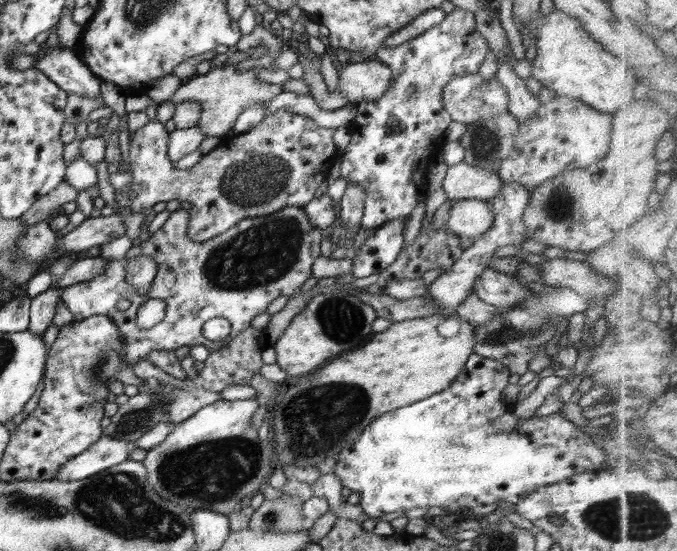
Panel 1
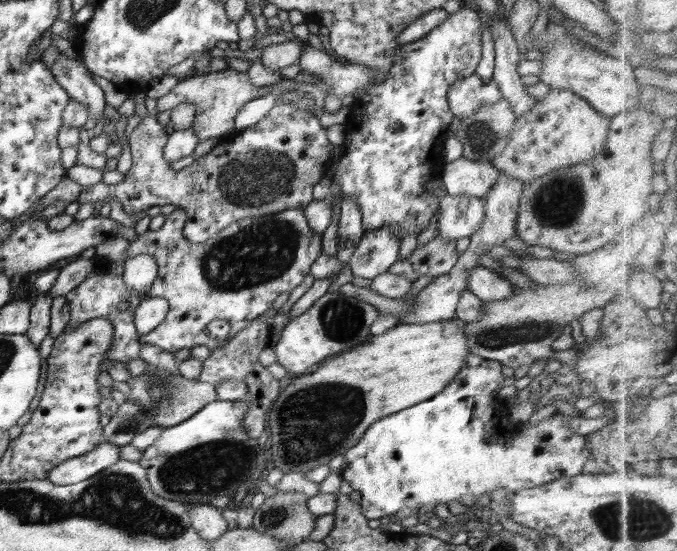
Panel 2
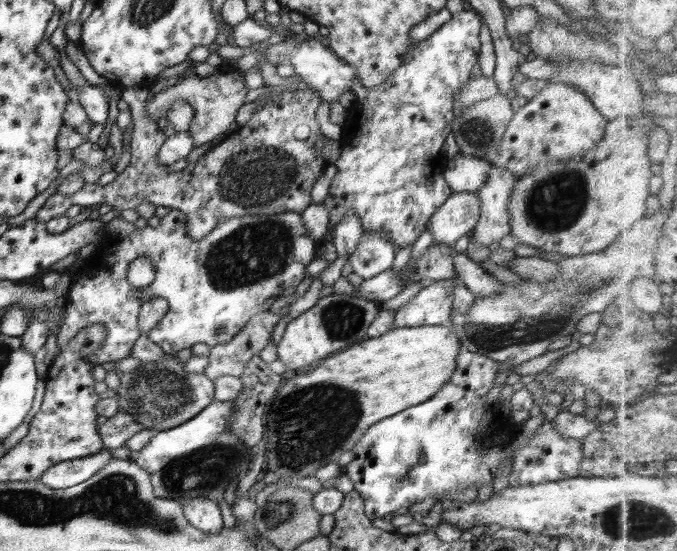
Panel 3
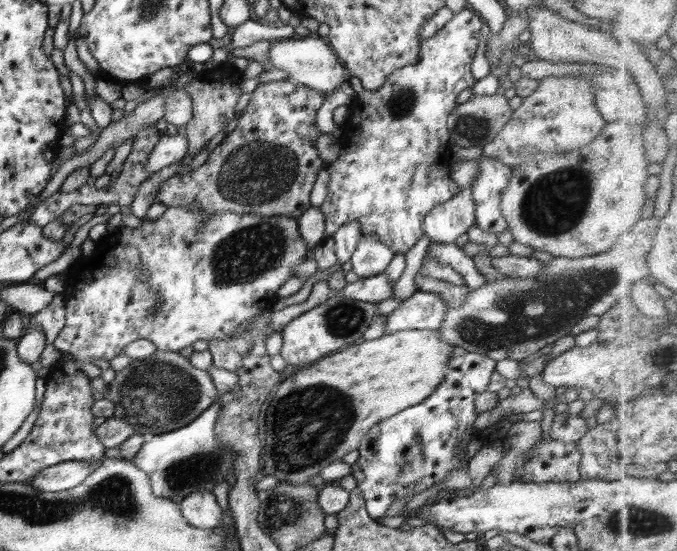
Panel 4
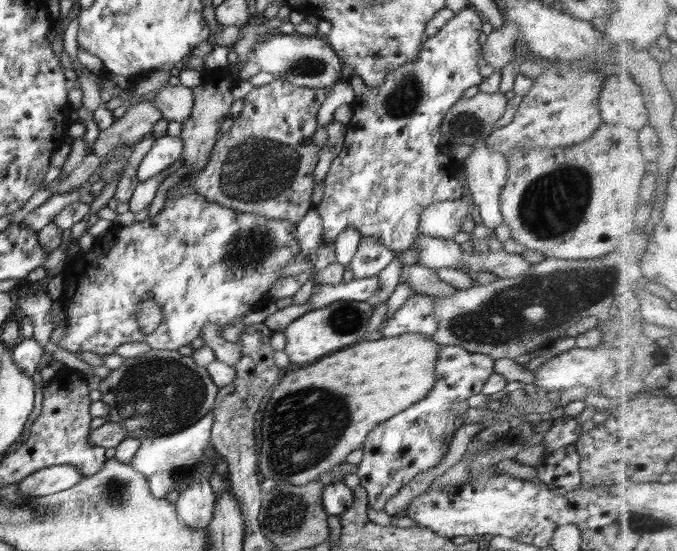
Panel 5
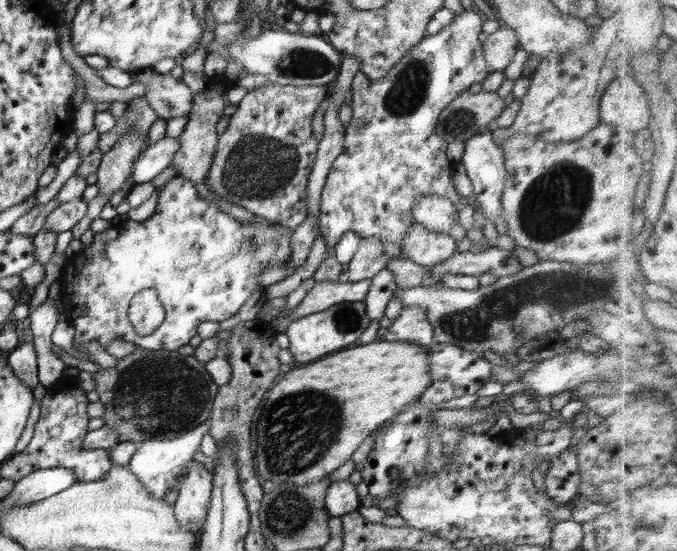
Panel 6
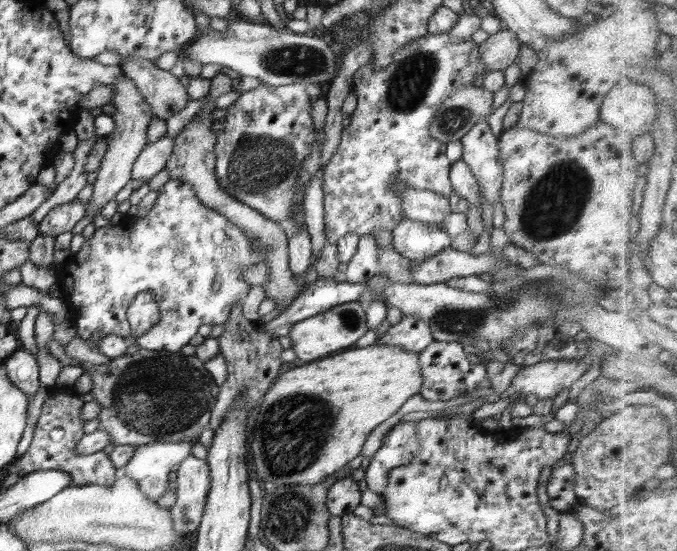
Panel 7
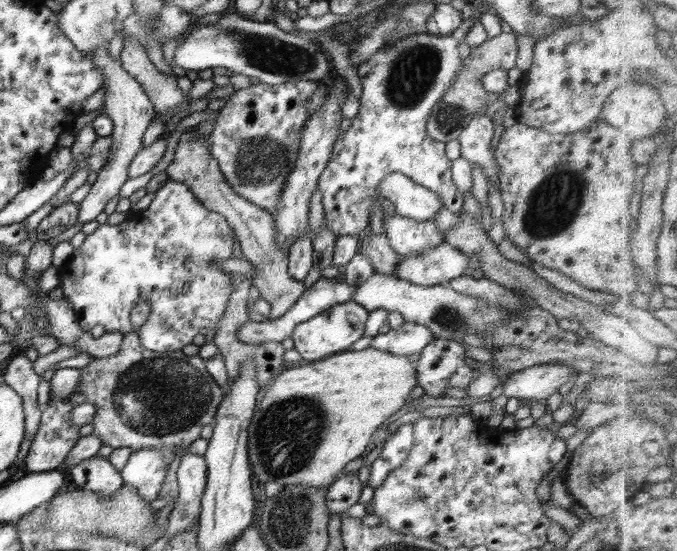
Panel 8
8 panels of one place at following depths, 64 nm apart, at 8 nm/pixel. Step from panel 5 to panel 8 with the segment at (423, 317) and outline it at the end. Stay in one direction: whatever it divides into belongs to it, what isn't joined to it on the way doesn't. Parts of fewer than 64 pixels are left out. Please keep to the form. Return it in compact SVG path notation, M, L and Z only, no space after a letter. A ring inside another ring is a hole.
M404 322L396 330L390 329L385 334L378 333L373 336L369 347L386 350L392 355L408 356L420 354L433 339L433 334L427 326L416 324L416 322Z

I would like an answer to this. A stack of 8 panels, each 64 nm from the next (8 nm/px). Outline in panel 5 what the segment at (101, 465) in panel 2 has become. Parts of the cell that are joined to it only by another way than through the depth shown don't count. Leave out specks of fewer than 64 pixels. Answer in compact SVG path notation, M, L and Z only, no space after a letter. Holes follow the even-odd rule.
M50 466L22 479L18 483L18 494L22 498L56 494L76 486L83 478L76 466Z

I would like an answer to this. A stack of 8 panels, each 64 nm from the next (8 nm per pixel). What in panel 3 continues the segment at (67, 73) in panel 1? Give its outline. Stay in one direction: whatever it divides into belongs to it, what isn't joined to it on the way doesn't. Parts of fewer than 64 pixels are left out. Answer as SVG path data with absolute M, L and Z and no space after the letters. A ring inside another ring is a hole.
M70 82L71 94L86 112L87 118L94 124L105 125L109 114L109 100L97 86L88 82L82 89L76 89Z

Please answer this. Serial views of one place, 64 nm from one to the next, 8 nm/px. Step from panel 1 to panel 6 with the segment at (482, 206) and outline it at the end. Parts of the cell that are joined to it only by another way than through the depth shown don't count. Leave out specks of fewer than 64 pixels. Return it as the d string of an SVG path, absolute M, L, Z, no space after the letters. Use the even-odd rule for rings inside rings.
M434 194L420 195L411 208L411 218L429 232L450 234L452 223L459 216L455 207L450 199Z

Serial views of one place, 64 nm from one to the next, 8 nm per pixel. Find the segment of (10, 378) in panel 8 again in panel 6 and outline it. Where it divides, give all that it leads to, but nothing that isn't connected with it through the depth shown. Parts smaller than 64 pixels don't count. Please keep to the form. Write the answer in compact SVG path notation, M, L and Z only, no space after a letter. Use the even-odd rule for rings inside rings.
M23 341L8 354L7 362L12 366L16 378L20 378L30 390L33 391L38 386L37 355L34 344Z

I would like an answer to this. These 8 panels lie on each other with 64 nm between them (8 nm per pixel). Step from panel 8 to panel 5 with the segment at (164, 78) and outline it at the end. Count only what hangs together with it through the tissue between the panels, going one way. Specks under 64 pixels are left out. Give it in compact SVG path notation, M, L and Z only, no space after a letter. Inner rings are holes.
M171 80L155 92L152 103L158 108L162 119L181 124L188 120L193 110L192 89Z

